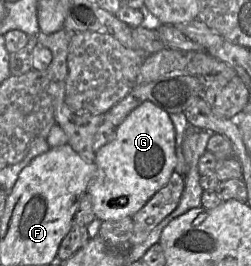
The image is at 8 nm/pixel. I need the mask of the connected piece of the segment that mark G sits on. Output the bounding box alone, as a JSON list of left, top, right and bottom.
[87,102,176,221]

